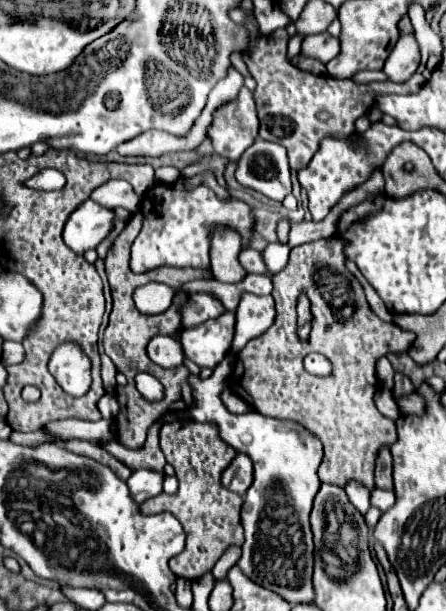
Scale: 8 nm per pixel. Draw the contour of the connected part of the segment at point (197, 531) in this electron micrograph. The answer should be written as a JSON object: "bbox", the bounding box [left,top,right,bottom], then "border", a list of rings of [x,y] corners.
{"bbox":[140,419,244,581],"border":[[[182,419],[162,425],[160,447],[162,453],[166,455],[166,461],[174,467],[180,487],[176,495],[160,493],[144,501],[140,505],[140,513],[152,515],[160,511],[170,511],[184,525],[186,549],[178,557],[170,559],[170,569],[178,577],[196,581],[212,571],[212,567],[228,547],[244,543],[242,525],[240,525],[242,497],[220,487],[220,473],[232,463],[236,451],[218,439],[216,425],[198,423],[192,419]]]}

